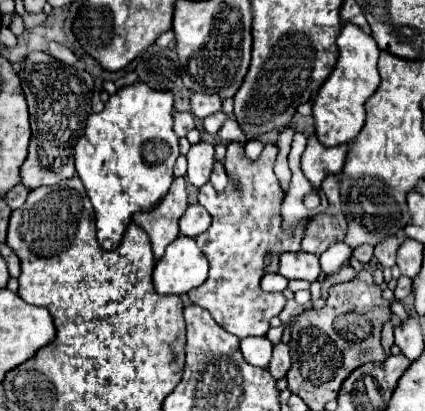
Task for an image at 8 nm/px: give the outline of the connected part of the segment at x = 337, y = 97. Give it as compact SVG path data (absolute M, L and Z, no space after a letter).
M344 22L336 44L340 48L338 62L332 74L328 76L328 80L318 90L318 96L314 98L314 106L312 106L312 116L316 120L316 136L326 147L348 144L360 134L366 120L364 102L370 98L370 94L374 94L374 90L380 84L380 76L376 68L380 50L378 44L372 40L372 34L366 34L360 26L352 22Z

